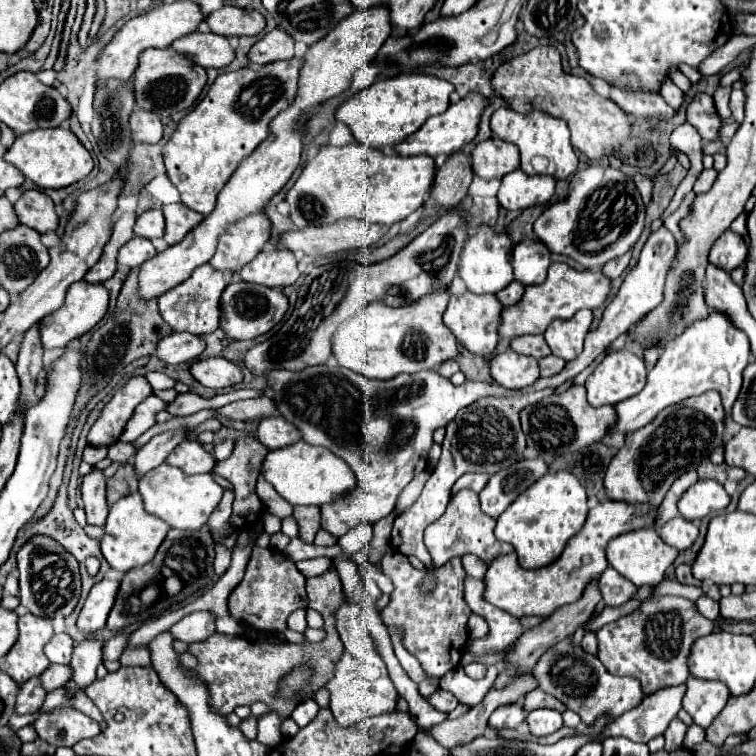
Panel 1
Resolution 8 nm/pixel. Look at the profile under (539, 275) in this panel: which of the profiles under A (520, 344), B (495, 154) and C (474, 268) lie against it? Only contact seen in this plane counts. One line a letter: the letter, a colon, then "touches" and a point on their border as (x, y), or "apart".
A: apart
B: apart
C: touches (510, 263)

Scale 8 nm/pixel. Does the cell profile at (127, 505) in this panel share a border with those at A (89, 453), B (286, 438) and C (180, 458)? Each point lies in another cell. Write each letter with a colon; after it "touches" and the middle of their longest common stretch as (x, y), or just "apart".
A: apart
B: apart
C: apart

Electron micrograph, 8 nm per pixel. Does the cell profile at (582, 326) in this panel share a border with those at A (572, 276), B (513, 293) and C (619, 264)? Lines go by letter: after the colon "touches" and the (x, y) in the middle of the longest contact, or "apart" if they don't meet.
A: touches (566, 318)
B: apart
C: apart

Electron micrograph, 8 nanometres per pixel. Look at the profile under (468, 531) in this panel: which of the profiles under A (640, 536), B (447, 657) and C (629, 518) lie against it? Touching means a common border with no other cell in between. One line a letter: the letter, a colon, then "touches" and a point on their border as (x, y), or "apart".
A: apart
B: touches (449, 560)
C: touches (501, 554)

